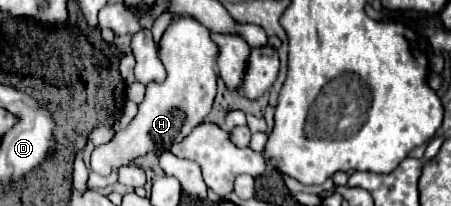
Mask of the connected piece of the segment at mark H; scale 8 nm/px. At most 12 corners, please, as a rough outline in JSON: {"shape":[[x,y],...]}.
{"shape":[[191,17],[171,21],[139,113],[91,155],[103,177],[169,149],[213,107],[219,49]]}

